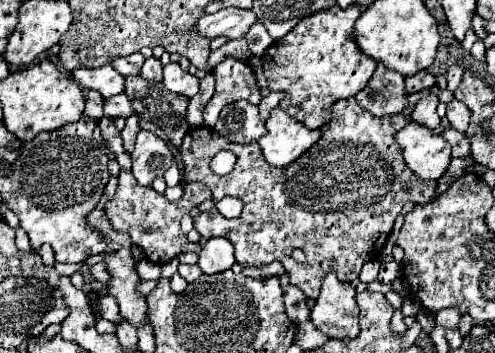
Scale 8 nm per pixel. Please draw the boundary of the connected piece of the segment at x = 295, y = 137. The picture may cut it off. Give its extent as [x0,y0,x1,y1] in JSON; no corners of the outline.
[258,108,320,168]

